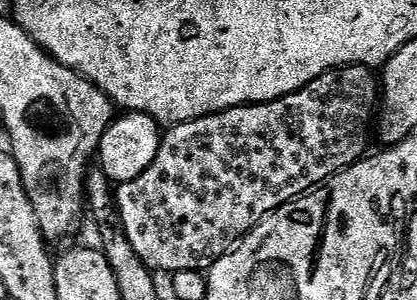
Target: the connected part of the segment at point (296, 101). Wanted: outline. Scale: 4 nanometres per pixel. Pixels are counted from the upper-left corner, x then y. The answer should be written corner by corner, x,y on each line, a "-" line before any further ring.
351,64
344,68
332,68
331,71
323,73
299,91
287,94
278,100
272,100
270,104
245,104
242,108
228,108
227,111
217,112
214,116
204,116
186,124
172,125
161,137
161,145
157,151
155,162
151,162
151,166
147,166
147,170
143,170
143,174
139,174
139,178
120,185
116,189
117,205
127,240
134,247
135,254
139,254
139,258
143,258
145,265
157,274
160,272
174,274
181,271
202,271
212,268
214,262
233,251
265,217
270,216
272,212
279,211
283,205
290,204
300,196
322,187
340,172
344,172
346,168
362,159
370,151
369,135
372,132
374,135
375,117
378,112
378,73
363,64

